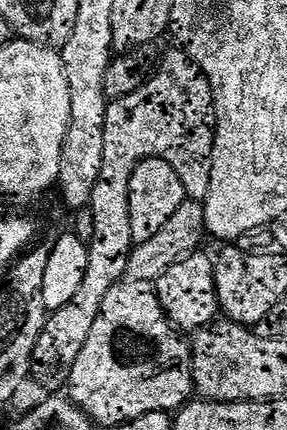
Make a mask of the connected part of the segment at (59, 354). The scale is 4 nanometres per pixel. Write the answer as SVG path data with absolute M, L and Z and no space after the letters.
M185 50L170 52L162 60L158 73L151 75L132 94L119 100L109 101L106 109L106 125L104 126L104 162L100 170L100 178L96 182L96 190L88 205L88 212L94 215L94 233L88 236L90 261L84 274L84 282L80 282L80 290L76 290L76 298L68 302L68 306L60 306L60 310L50 312L44 330L36 344L33 367L38 368L46 376L58 376L69 373L76 358L80 358L80 350L84 350L84 342L88 334L92 334L92 326L100 315L100 306L112 290L114 284L122 283L128 270L130 255L135 243L132 238L132 222L130 221L130 179L136 166L148 158L166 160L180 174L180 182L184 182L187 197L192 200L205 201L208 186L212 182L212 150L214 149L214 127L218 119L214 113L214 91L208 78L200 70L200 66Z

